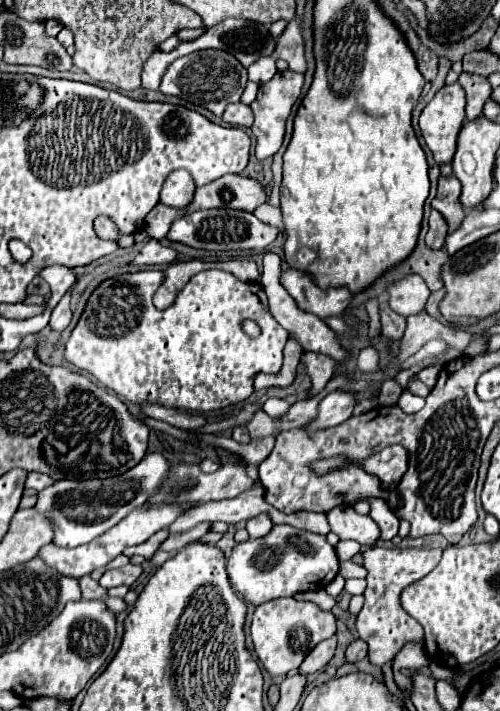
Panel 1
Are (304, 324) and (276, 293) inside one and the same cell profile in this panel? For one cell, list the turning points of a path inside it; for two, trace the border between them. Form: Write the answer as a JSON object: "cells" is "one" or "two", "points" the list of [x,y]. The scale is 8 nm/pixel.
{"cells":"one","points":[[293,317],[278,308]]}

